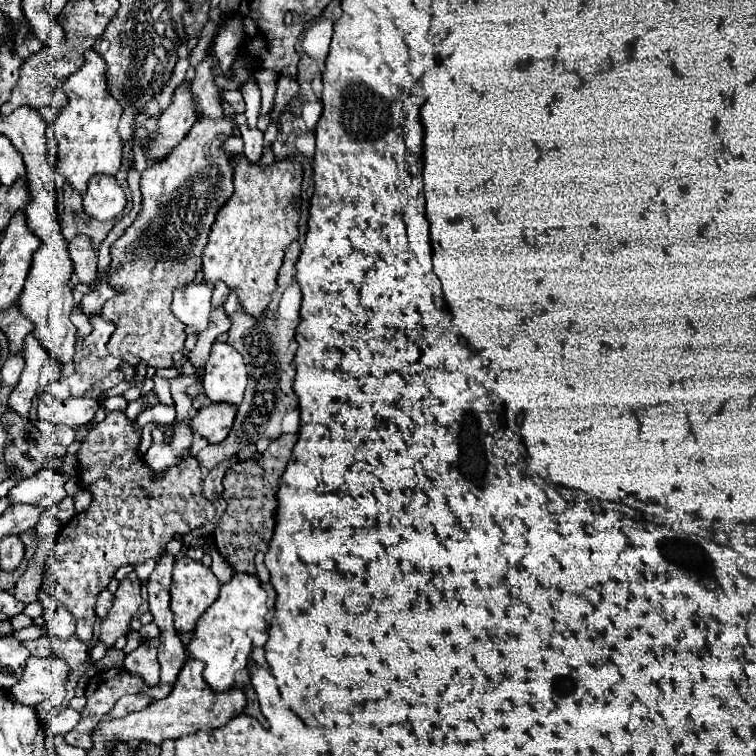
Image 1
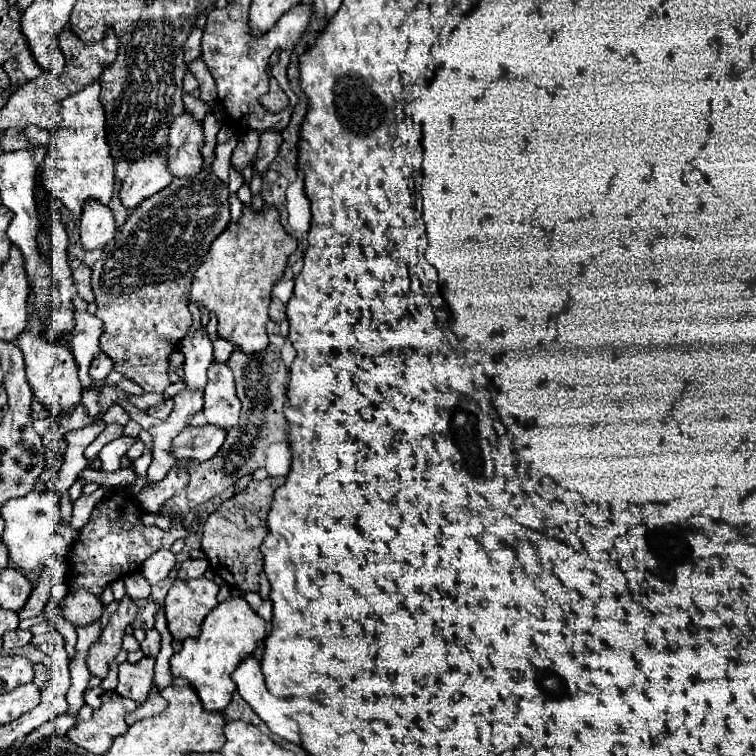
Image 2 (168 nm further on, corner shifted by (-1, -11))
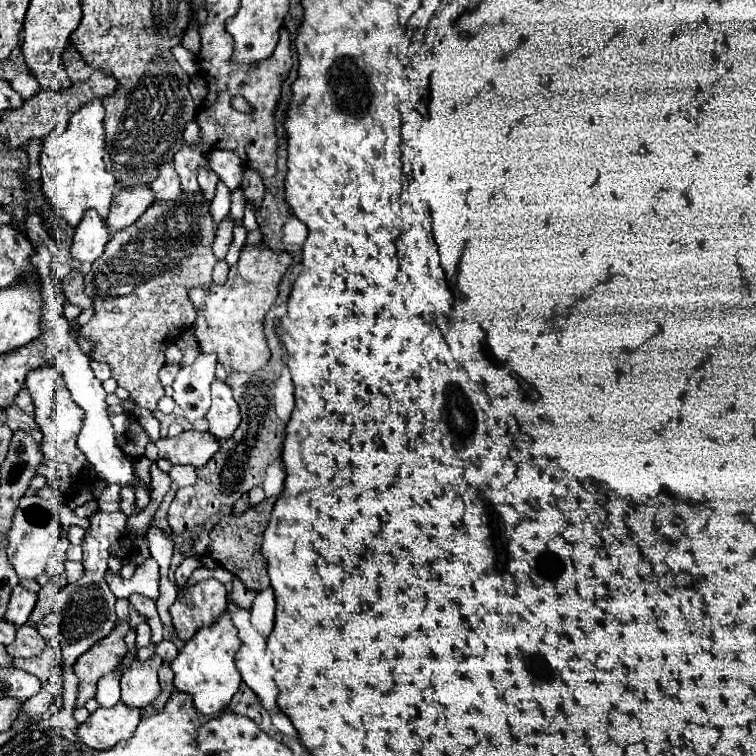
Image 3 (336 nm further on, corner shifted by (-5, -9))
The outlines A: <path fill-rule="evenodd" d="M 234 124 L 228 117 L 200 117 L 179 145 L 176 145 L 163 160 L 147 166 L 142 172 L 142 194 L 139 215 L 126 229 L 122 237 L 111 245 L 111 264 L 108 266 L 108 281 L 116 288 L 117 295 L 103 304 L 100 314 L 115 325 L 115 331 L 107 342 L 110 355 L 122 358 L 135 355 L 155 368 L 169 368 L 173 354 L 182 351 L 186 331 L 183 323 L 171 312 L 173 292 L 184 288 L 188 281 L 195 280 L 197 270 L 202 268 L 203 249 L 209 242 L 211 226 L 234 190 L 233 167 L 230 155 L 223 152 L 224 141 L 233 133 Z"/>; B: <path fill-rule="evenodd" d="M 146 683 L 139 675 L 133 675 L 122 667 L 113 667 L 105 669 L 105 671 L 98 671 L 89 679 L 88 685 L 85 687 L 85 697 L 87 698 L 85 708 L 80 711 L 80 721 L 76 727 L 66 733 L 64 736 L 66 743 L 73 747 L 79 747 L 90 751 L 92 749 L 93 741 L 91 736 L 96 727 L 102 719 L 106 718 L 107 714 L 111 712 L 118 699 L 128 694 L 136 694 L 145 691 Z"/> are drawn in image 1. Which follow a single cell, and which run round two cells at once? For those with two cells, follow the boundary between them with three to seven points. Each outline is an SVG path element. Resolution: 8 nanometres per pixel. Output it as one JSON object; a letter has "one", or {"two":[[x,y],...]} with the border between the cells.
{"A":"one","B":"one"}

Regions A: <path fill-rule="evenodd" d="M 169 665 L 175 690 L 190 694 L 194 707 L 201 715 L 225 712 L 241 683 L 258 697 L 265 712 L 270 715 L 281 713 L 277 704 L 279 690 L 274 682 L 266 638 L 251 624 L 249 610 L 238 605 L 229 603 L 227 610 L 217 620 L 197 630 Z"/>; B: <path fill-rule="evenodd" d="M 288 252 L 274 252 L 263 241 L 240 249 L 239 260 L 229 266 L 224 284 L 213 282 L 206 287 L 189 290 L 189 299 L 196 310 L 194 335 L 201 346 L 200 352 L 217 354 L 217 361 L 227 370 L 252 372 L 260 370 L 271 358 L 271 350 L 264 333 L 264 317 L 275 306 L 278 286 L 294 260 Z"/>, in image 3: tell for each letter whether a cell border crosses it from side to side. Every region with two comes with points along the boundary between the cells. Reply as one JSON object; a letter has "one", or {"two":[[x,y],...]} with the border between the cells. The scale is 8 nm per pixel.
{"A":{"two":[[227,608],[241,641],[240,649],[234,655],[235,668],[241,682]]},"B":"one"}

